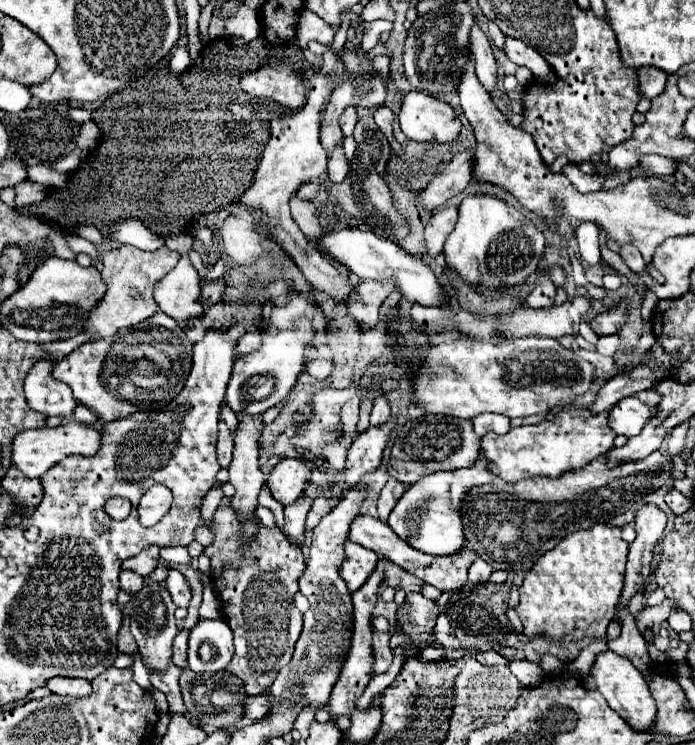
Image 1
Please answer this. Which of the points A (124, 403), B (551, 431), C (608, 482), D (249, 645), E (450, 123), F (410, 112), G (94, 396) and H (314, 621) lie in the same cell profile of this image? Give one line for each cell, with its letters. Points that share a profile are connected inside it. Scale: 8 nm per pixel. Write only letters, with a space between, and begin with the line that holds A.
A G
B
C
D
E F
H

